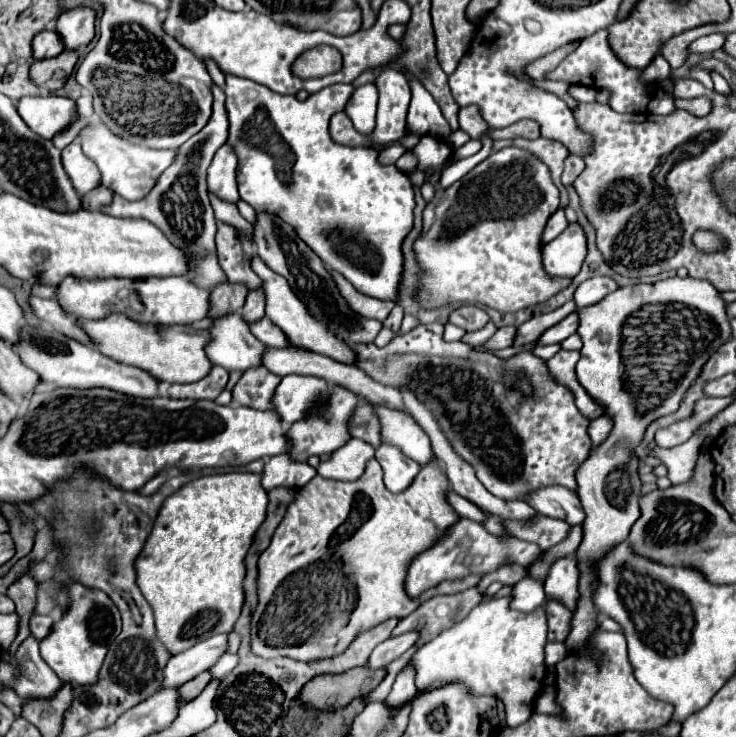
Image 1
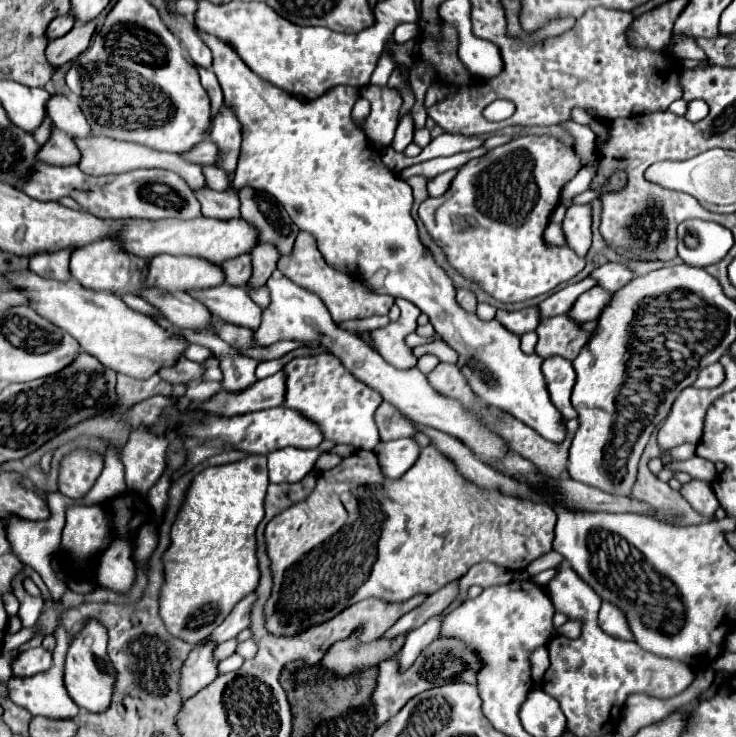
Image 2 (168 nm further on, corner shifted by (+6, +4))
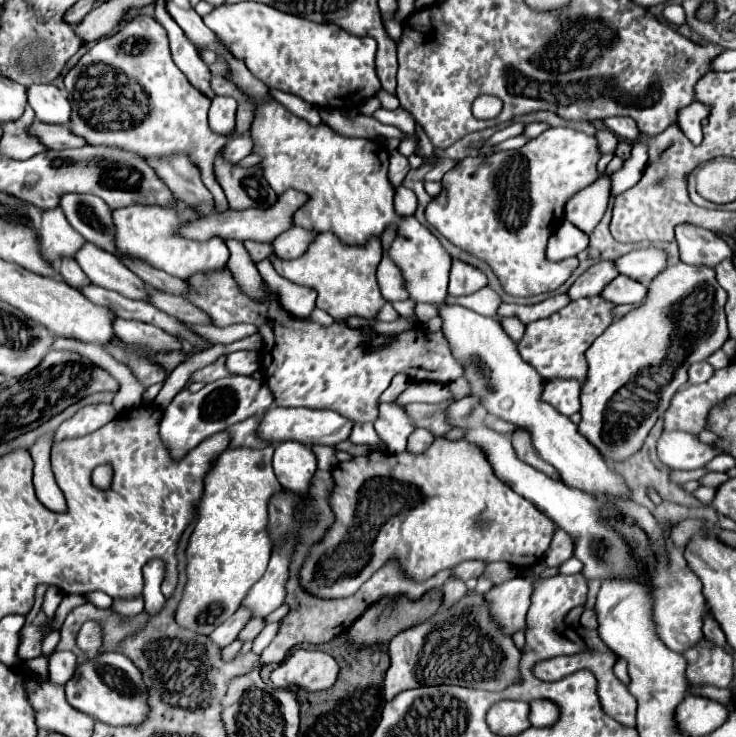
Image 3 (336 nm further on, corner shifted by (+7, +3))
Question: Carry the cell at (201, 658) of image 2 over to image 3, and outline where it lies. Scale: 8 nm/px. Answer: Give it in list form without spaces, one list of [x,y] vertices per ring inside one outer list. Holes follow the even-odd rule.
[[[239,607],[223,625],[219,625],[209,637],[219,645],[219,647],[225,647],[225,645],[229,645],[231,641],[235,641],[237,639],[237,635],[239,635],[239,631],[247,625],[247,621],[251,619],[251,609],[247,609],[247,607]]]

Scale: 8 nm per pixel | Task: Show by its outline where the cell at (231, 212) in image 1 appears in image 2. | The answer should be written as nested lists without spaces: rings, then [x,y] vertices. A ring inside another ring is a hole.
[[[92,136],[88,140],[76,140],[80,152],[82,152],[82,160],[80,160],[80,170],[88,176],[104,176],[104,174],[118,174],[118,172],[130,172],[136,168],[164,168],[164,170],[172,170],[176,174],[180,174],[190,188],[208,188],[206,186],[206,178],[202,174],[202,166],[190,164],[186,160],[182,160],[178,154],[170,154],[170,152],[158,152],[140,144],[128,144],[128,142],[120,142],[120,140],[108,140],[102,136]]]

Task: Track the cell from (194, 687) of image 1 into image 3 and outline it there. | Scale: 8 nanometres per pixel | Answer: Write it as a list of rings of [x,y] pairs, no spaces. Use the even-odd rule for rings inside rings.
[[[251,619],[243,629],[241,629],[241,633],[239,633],[239,639],[243,639],[243,641],[253,641],[259,633],[261,633],[261,629],[265,627],[265,619]]]

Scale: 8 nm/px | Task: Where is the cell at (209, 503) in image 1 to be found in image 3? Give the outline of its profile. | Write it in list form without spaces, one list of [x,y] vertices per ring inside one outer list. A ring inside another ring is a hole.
[[[229,447],[217,461],[217,465],[211,469],[205,481],[205,495],[199,503],[199,519],[197,525],[191,533],[189,545],[187,545],[187,587],[183,593],[183,599],[179,603],[175,619],[179,625],[185,629],[191,629],[195,633],[209,635],[215,627],[219,627],[227,617],[231,617],[243,599],[247,597],[249,589],[263,577],[269,557],[271,557],[271,547],[273,541],[267,531],[269,523],[269,499],[279,493],[283,487],[277,481],[273,467],[271,467],[271,457],[273,457],[275,447],[263,447],[263,449],[251,449],[251,447]]]

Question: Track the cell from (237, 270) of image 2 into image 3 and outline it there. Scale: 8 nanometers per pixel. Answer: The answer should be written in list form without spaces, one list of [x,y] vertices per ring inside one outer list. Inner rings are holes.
[[[247,241],[245,243],[247,251],[251,253],[251,259],[257,263],[257,261],[263,261],[271,255],[271,249],[273,249],[273,243],[257,243],[257,241]]]

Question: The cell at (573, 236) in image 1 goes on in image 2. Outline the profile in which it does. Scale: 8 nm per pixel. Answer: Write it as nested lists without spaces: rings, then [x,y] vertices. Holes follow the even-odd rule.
[[[588,204],[570,206],[566,210],[564,222],[562,222],[562,234],[564,234],[566,246],[572,248],[576,252],[576,256],[584,258],[588,248],[590,248],[590,238],[592,238],[590,224],[592,224],[592,218],[590,218],[590,206]]]

